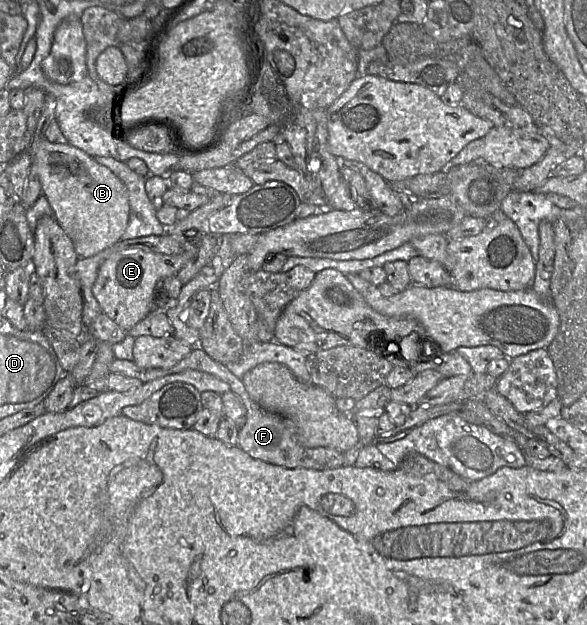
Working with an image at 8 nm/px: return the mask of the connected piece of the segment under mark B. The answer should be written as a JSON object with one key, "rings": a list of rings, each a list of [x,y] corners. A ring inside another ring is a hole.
{"rings":[[[35,133],[33,135],[33,140],[29,146],[29,150],[26,151],[29,151],[32,156],[32,163],[34,163],[37,173],[39,175],[40,183],[42,186],[42,193],[43,195],[46,196],[53,210],[54,218],[57,220],[57,222],[59,223],[63,231],[66,233],[66,235],[71,239],[74,250],[79,258],[91,257],[105,250],[106,248],[114,245],[119,240],[121,240],[121,237],[124,234],[126,227],[128,225],[130,206],[129,206],[127,190],[124,184],[111,170],[97,163],[93,157],[89,156],[81,149],[73,147],[69,143],[66,144],[50,143],[45,137],[35,138]]]}

